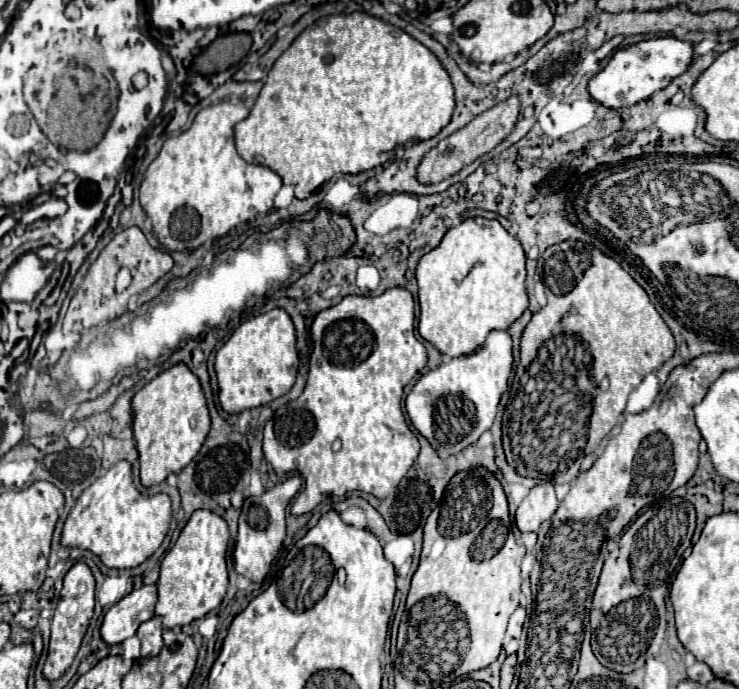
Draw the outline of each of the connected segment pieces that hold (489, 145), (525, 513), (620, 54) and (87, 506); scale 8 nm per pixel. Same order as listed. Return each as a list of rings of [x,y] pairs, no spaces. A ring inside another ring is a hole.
[[[510,97],[510,99],[494,105],[492,109],[476,115],[468,125],[464,125],[456,133],[448,135],[446,139],[442,139],[436,147],[432,147],[424,155],[424,159],[418,167],[418,179],[422,183],[438,183],[438,181],[450,177],[452,173],[460,171],[464,165],[470,165],[474,159],[488,153],[490,149],[494,149],[512,131],[518,115],[520,115],[518,113],[518,97]]]
[[[540,483],[530,489],[524,501],[516,509],[516,527],[520,531],[538,531],[540,523],[550,519],[558,507],[554,487],[550,483]]]
[[[676,37],[646,39],[636,45],[618,49],[612,55],[612,59],[608,61],[608,65],[590,79],[588,91],[594,101],[598,101],[610,109],[636,105],[636,103],[648,99],[654,91],[660,91],[666,85],[670,85],[670,81],[674,77],[686,73],[692,63],[692,49],[694,49],[694,45],[690,41],[682,41]]]
[[[128,461],[112,465],[78,497],[68,513],[60,537],[62,547],[88,549],[110,569],[132,569],[144,563],[164,541],[170,527],[170,497],[164,493],[142,497],[132,483]]]

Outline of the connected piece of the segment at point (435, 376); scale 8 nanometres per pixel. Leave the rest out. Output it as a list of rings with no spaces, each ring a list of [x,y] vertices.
[[[492,331],[474,353],[450,359],[420,375],[406,397],[406,413],[416,431],[440,457],[456,455],[468,445],[474,445],[492,427],[498,401],[508,387],[512,361],[510,335],[506,331]]]

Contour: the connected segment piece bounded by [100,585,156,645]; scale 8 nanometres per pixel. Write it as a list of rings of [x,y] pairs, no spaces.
[[[144,585],[126,597],[122,597],[110,611],[104,615],[100,635],[108,645],[118,645],[124,639],[132,637],[140,623],[154,617],[156,603],[156,585]]]

